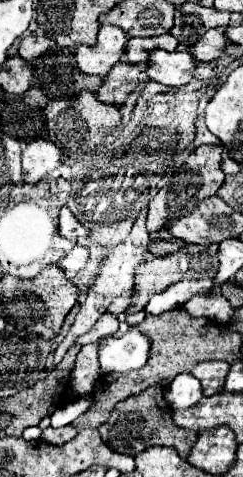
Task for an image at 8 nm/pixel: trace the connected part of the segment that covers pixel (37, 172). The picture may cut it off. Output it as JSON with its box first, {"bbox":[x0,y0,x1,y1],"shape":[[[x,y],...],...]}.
{"bbox":[23,140,61,186],"shape":[[[33,140],[23,150],[23,180],[35,186],[59,164],[61,164],[61,150],[53,142]]]}

